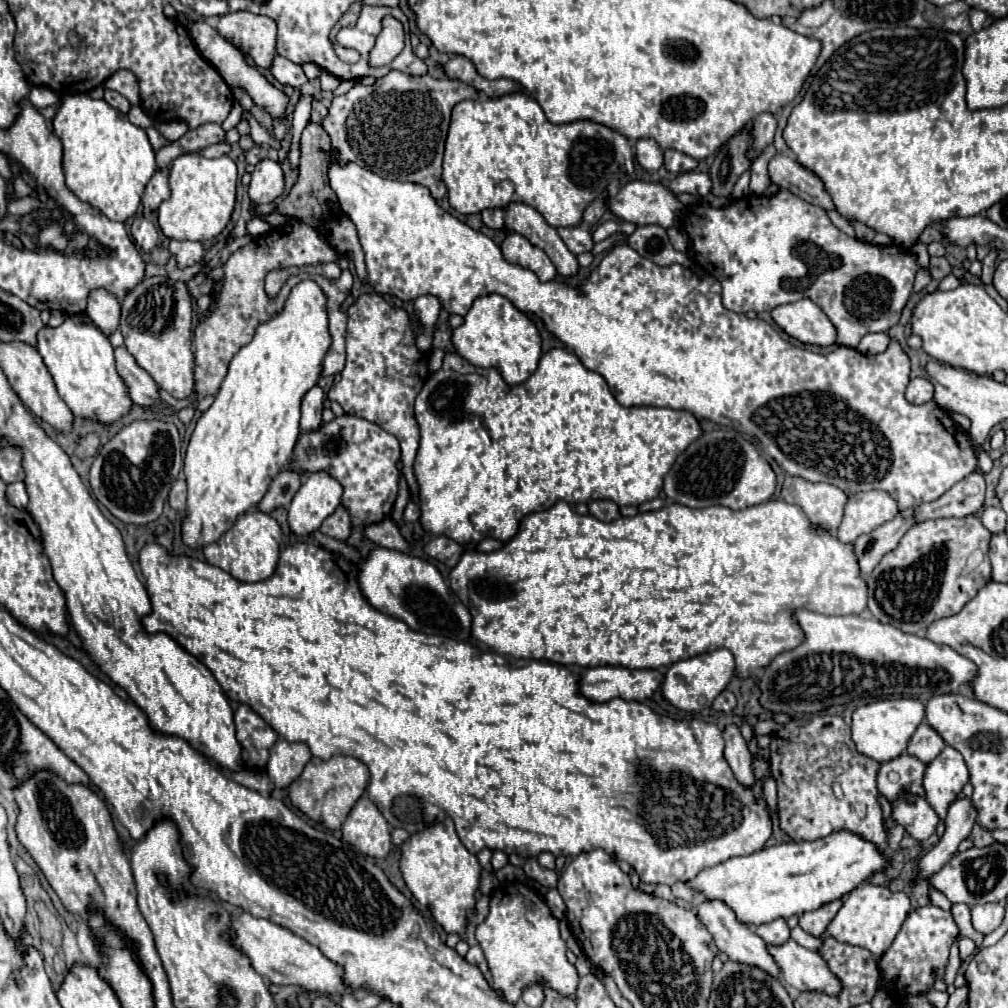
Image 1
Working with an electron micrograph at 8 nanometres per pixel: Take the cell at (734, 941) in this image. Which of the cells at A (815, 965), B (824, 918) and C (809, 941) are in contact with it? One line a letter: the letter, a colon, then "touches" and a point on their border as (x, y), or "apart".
A: touches (773, 960)
B: apart
C: apart

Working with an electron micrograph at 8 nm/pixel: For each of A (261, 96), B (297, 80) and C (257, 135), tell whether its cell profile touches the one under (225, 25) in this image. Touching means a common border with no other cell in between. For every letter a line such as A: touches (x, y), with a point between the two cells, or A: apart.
A: touches (235, 47)
B: touches (272, 60)
C: apart

